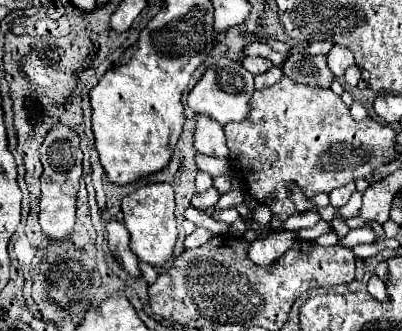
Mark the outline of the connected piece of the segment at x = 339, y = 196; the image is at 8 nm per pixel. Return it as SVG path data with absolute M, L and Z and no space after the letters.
M350 182L350 184L346 184L346 186L340 186L340 188L336 188L334 192L330 192L330 202L332 202L332 206L344 206L346 202L348 202L348 198L354 194L354 182Z

